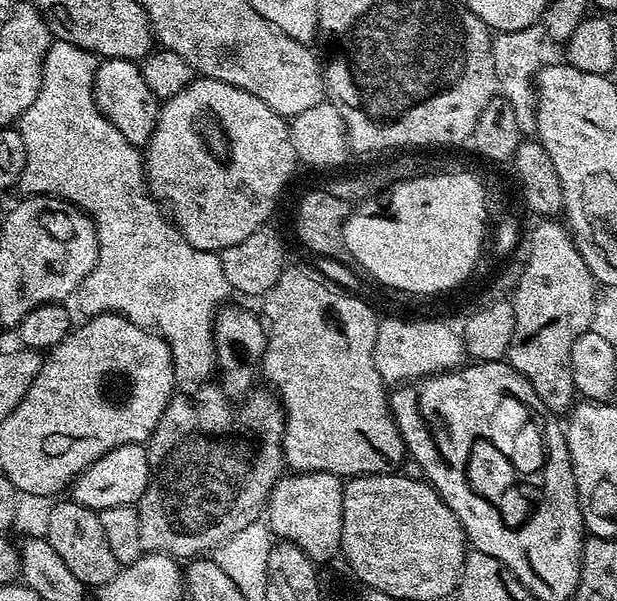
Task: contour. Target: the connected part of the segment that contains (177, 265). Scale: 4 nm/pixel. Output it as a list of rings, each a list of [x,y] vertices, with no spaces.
[[[56,40],[48,47],[48,53],[44,59],[44,73],[42,74],[44,85],[38,90],[38,98],[34,98],[30,110],[26,110],[18,121],[22,142],[26,142],[26,170],[22,170],[19,187],[21,189],[25,188],[23,190],[25,193],[34,196],[61,196],[63,200],[69,200],[71,204],[80,205],[91,216],[98,234],[98,258],[94,270],[84,279],[78,293],[80,308],[85,312],[85,317],[91,318],[101,316],[103,312],[114,312],[125,316],[130,323],[136,324],[139,328],[155,330],[164,337],[165,342],[170,346],[177,377],[184,379],[185,376],[188,380],[196,380],[199,376],[210,375],[217,367],[213,324],[216,320],[218,306],[223,305],[229,299],[227,296],[230,296],[226,274],[222,274],[222,262],[219,255],[215,252],[198,250],[194,246],[190,246],[190,242],[184,240],[184,235],[178,231],[164,209],[153,200],[144,178],[144,161],[141,149],[137,145],[126,142],[126,138],[122,138],[120,131],[98,110],[96,99],[92,93],[92,83],[96,77],[97,63],[98,57],[95,52],[87,52],[65,40]]]

